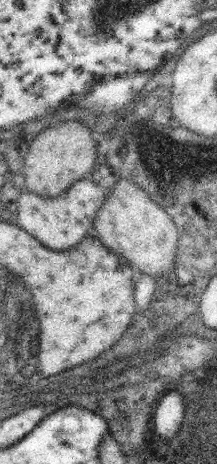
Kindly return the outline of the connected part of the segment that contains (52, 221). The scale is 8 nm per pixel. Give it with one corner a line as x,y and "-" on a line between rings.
86,179
76,181
56,199
44,199
36,193
22,191
18,199
18,225
48,249
70,251
78,247
82,239
94,235
94,219
96,213
102,209
106,197
106,185
94,185

